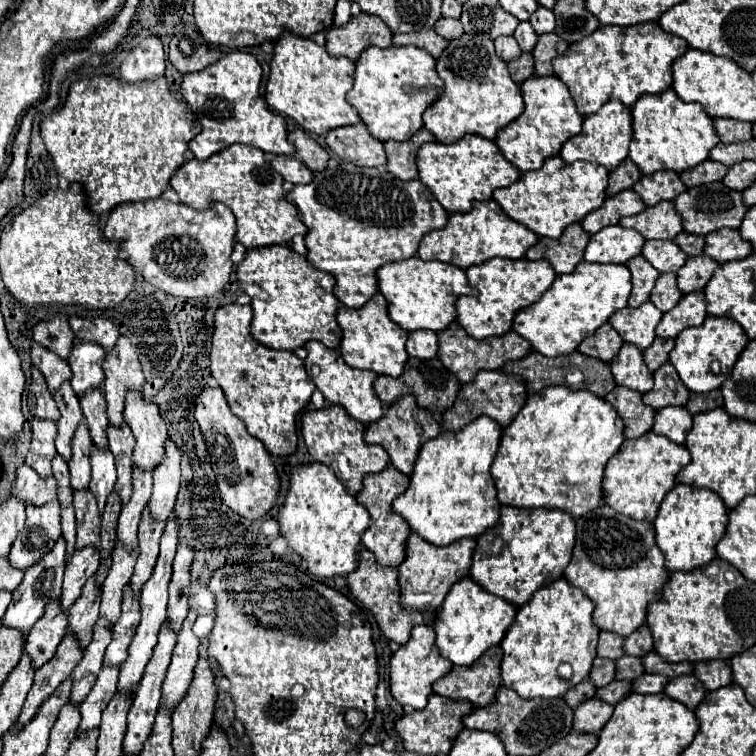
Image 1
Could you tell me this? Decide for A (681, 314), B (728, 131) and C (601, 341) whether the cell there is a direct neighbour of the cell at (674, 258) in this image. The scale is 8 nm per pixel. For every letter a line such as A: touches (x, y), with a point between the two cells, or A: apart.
A: apart
B: apart
C: apart

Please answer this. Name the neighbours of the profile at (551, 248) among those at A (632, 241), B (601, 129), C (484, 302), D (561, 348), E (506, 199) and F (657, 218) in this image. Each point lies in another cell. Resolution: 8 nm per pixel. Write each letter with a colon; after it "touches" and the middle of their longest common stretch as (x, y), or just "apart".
A: touches (585, 246)
B: apart
C: touches (543, 259)
D: touches (572, 271)
E: touches (561, 234)
F: apart

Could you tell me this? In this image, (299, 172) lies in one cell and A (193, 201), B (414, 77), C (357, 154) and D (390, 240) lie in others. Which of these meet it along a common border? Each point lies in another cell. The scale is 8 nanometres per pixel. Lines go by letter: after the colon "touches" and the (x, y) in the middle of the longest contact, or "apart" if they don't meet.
A: touches (274, 169)
B: apart
C: apart
D: touches (305, 182)

